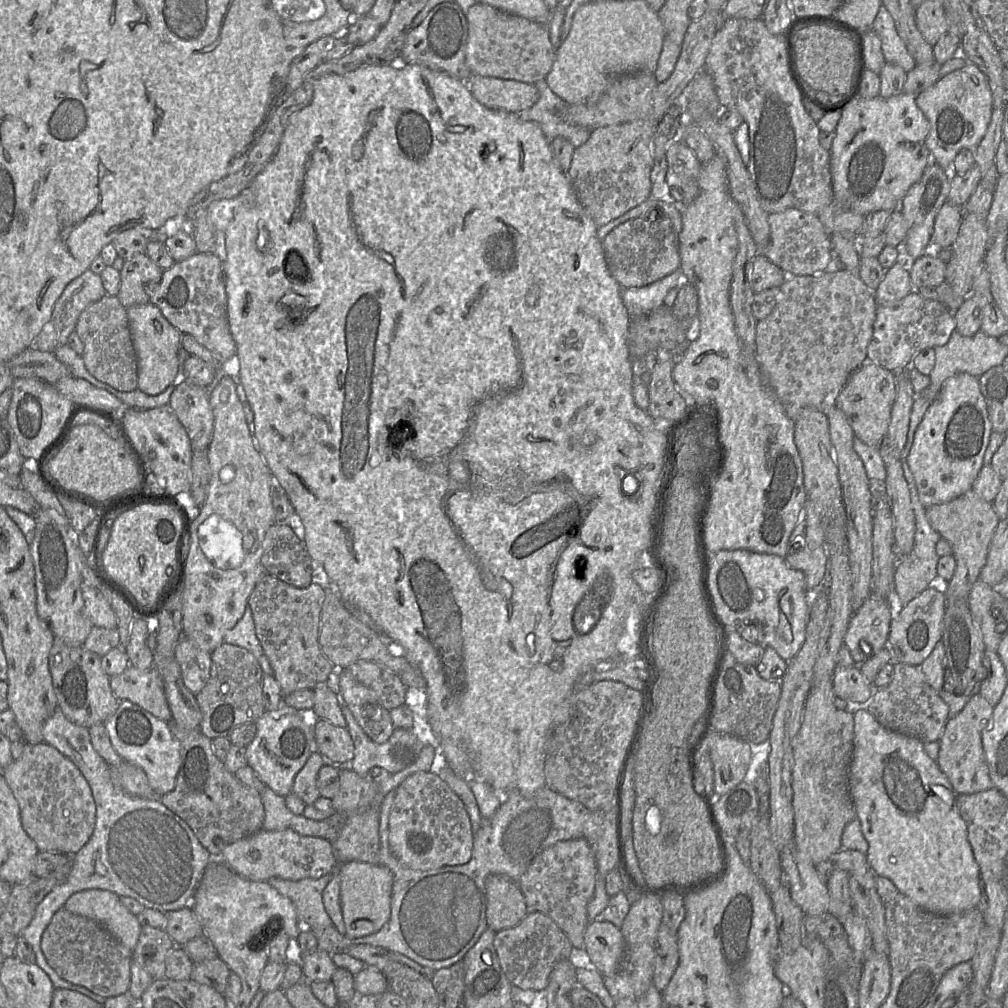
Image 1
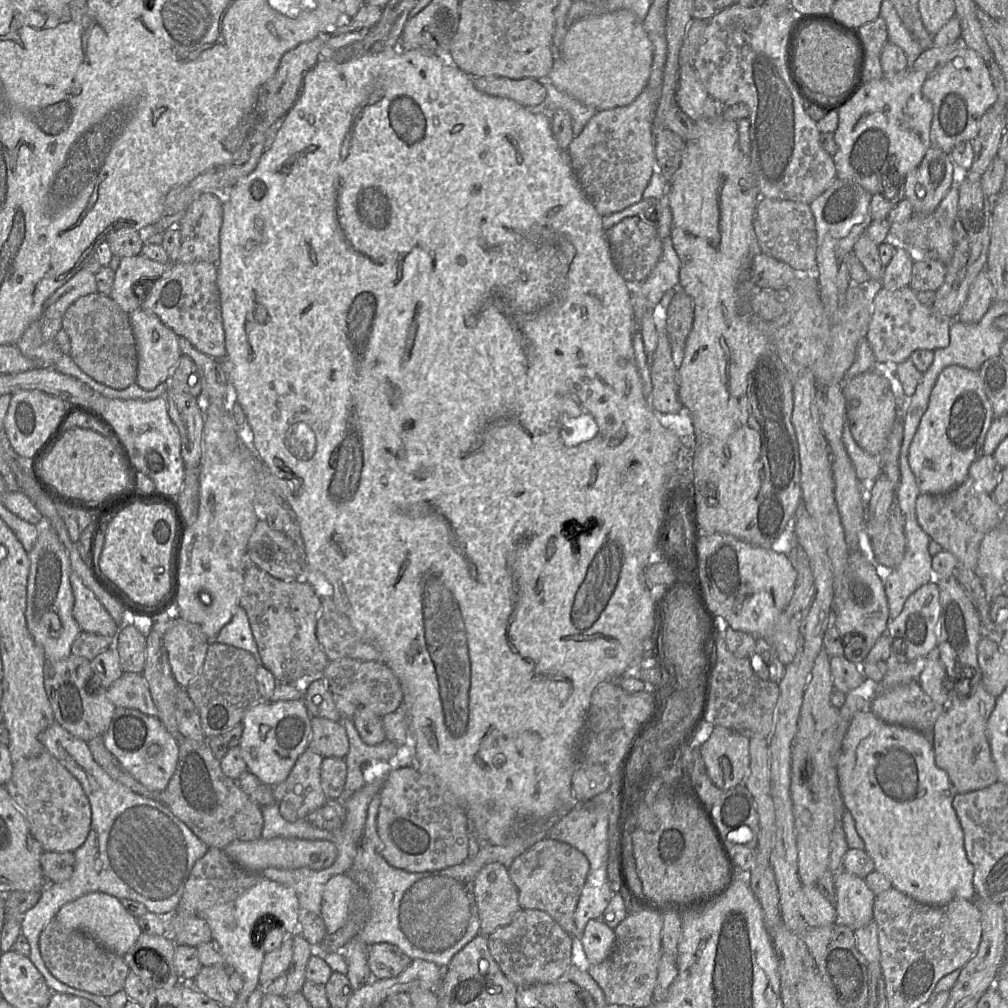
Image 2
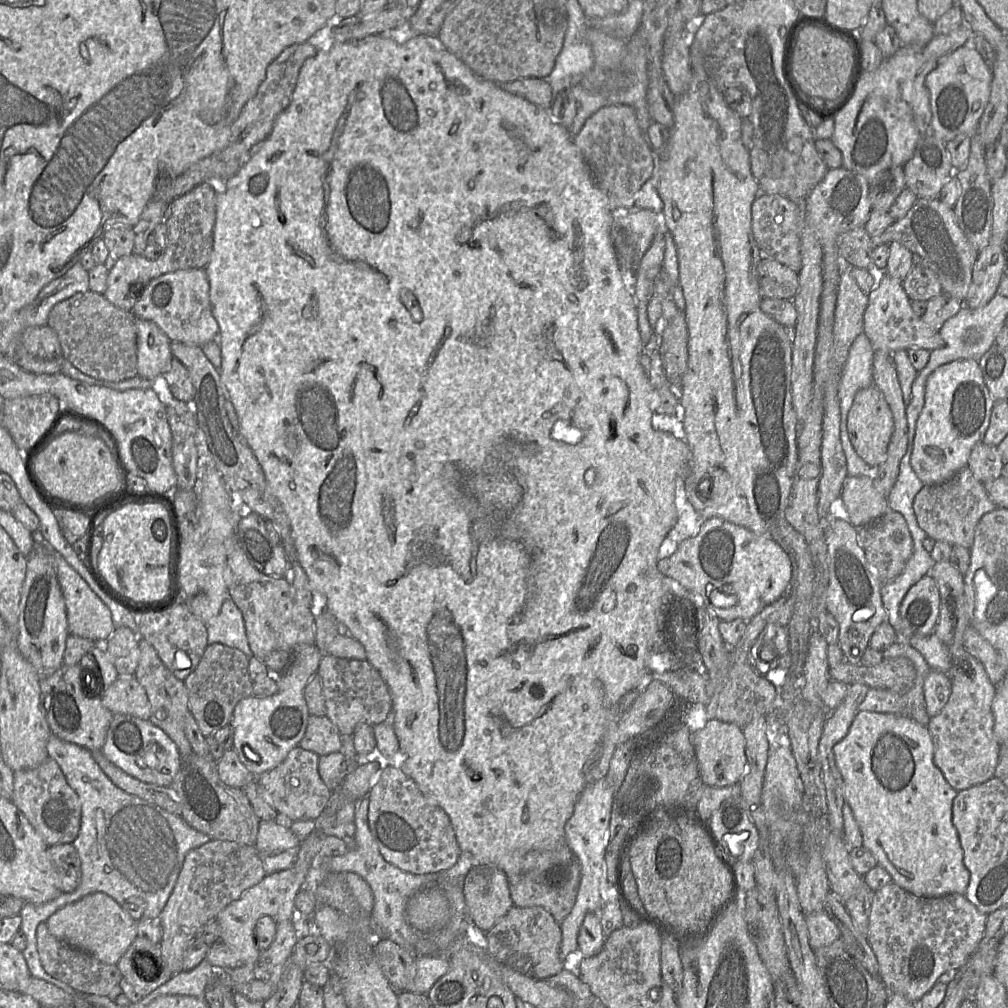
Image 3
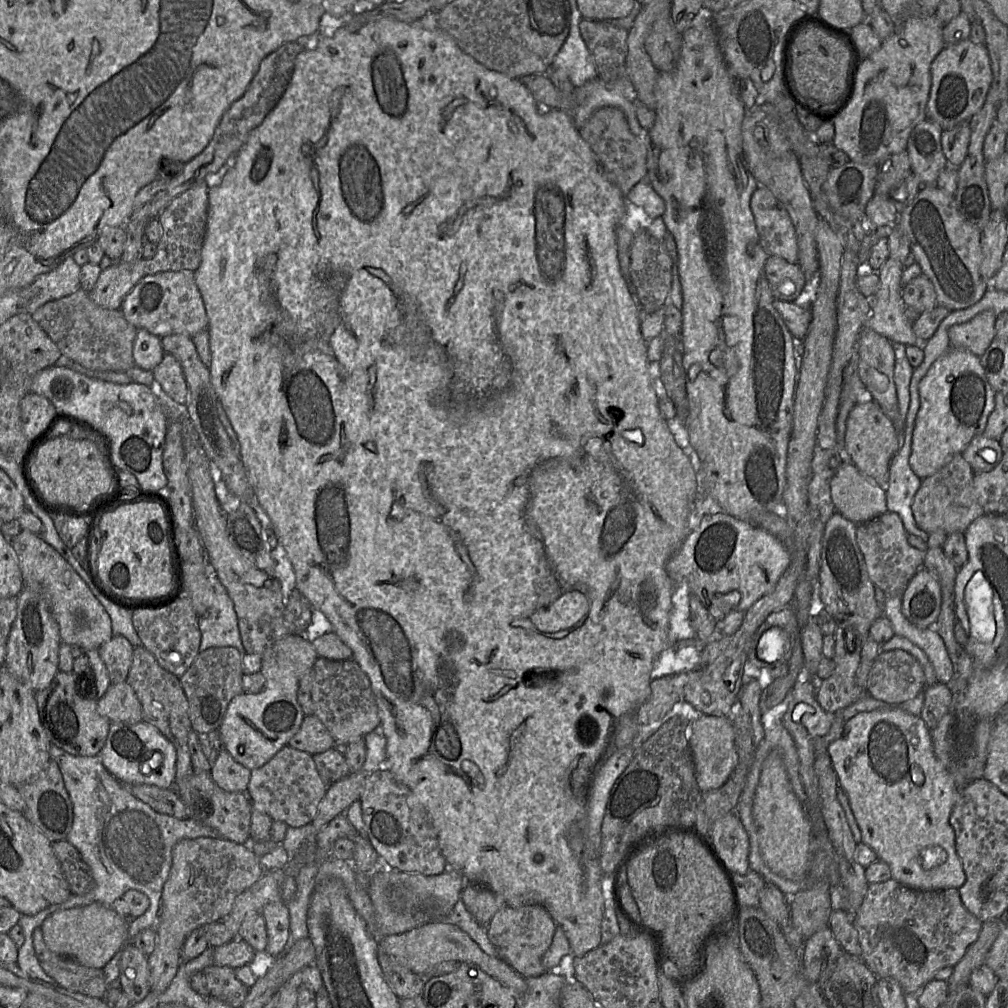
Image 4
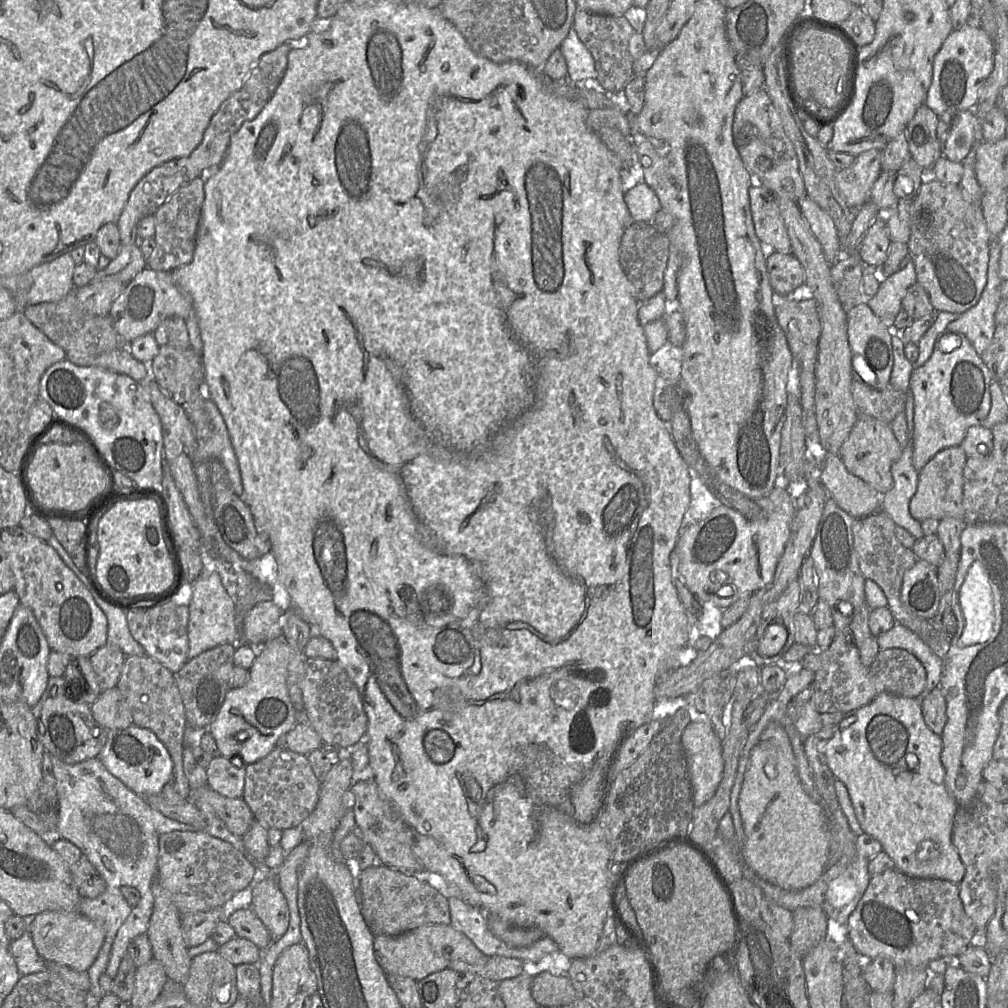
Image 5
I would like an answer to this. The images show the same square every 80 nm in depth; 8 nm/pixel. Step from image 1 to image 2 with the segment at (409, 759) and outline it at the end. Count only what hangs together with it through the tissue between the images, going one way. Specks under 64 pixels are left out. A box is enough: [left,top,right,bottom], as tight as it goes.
[342,719,398,794]

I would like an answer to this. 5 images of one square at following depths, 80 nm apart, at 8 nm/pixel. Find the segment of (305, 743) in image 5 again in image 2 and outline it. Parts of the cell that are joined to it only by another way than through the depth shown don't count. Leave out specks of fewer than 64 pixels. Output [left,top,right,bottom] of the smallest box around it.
[307,718,349,759]

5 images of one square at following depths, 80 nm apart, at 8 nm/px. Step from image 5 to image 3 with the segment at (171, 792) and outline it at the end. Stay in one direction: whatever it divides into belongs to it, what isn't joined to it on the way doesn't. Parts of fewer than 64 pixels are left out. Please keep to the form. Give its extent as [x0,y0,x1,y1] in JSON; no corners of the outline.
[134,639,194,762]

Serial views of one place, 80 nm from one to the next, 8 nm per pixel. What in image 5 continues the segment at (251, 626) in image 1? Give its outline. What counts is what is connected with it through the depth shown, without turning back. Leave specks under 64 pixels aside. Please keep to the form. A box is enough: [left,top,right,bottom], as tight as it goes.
[188,572,238,660]

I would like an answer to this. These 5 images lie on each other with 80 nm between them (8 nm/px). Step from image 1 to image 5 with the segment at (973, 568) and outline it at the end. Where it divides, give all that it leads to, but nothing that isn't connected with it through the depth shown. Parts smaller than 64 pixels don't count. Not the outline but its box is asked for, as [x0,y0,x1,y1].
[910,446,967,523]

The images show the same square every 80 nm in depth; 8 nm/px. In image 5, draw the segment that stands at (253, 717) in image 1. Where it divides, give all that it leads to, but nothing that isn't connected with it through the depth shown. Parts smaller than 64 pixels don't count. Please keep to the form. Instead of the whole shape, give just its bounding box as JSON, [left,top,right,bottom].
[173,644,235,729]

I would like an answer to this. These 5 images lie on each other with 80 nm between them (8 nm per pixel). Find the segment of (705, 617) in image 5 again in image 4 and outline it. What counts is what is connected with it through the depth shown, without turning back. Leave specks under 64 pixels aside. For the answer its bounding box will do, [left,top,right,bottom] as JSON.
[669,581,695,639]

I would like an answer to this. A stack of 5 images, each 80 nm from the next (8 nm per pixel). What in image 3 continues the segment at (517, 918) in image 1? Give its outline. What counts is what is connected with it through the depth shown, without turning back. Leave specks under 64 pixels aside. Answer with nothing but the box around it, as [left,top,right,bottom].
[463,865,514,933]

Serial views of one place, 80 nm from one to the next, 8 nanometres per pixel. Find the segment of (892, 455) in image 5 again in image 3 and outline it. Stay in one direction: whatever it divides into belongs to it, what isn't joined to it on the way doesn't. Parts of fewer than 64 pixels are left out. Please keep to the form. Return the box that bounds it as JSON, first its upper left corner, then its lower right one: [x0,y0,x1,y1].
[847,385,894,467]

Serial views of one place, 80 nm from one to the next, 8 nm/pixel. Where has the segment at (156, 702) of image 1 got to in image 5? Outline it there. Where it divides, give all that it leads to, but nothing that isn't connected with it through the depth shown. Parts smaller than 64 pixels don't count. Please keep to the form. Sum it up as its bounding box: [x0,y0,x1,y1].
[91,687,133,730]

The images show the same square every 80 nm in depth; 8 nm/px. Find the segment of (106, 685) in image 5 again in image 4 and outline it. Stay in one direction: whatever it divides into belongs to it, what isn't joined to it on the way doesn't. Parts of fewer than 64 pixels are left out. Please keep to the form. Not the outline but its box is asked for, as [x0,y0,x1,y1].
[98,636,134,684]

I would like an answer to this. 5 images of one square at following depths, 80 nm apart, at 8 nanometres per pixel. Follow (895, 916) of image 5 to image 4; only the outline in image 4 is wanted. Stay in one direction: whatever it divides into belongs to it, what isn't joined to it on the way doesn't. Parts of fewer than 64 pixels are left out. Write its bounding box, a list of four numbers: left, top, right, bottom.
[851,878,983,995]

